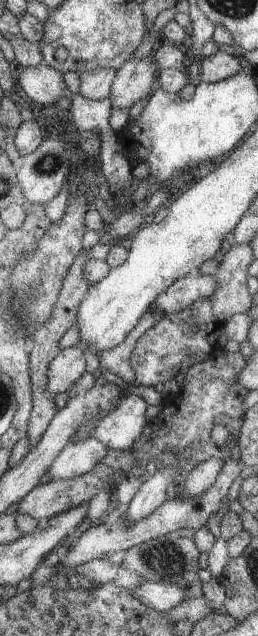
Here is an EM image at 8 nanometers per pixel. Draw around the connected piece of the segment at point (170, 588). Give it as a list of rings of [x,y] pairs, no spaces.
[[[144,581],[130,590],[130,592],[140,602],[150,606],[151,609],[159,610],[165,614],[166,611],[173,609],[185,599],[184,590],[178,585]]]

